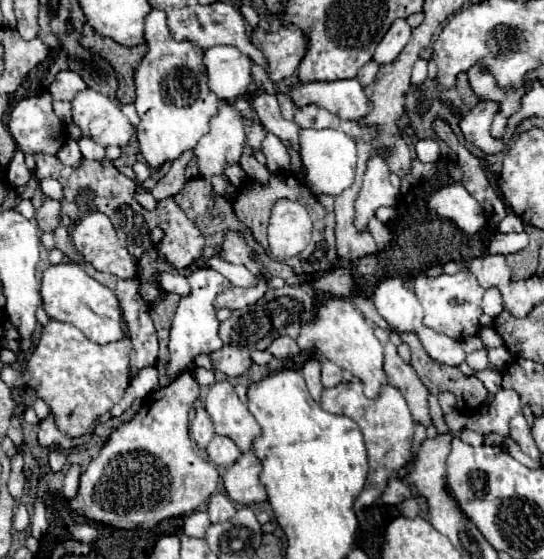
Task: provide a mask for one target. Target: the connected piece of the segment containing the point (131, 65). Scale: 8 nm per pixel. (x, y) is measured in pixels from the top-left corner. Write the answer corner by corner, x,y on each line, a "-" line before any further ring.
89,24
83,26
79,44
87,50
91,50
93,54
99,54
103,60
107,60
113,70
117,72
117,80
119,80
119,90
117,90
117,102
119,104
129,104
135,100
135,86
133,86
133,70
137,68
137,64
141,62
143,54
147,52
147,46
121,46
109,38
99,36

